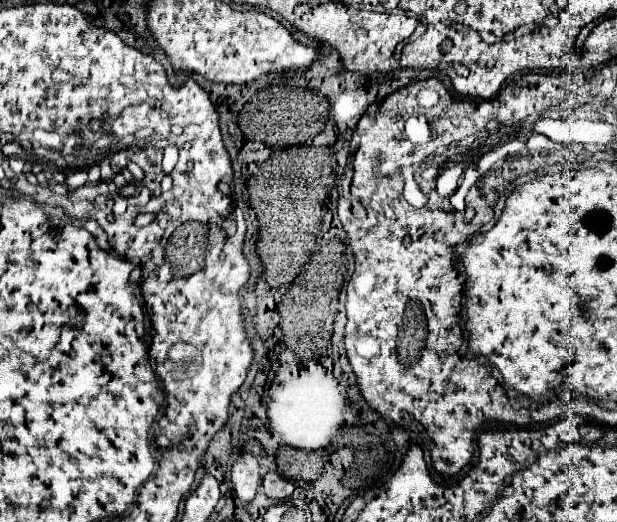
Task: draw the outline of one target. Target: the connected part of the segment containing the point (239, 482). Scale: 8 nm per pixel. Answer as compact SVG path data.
M240 453L232 465L232 483L238 499L248 505L260 487L260 463L252 453Z

